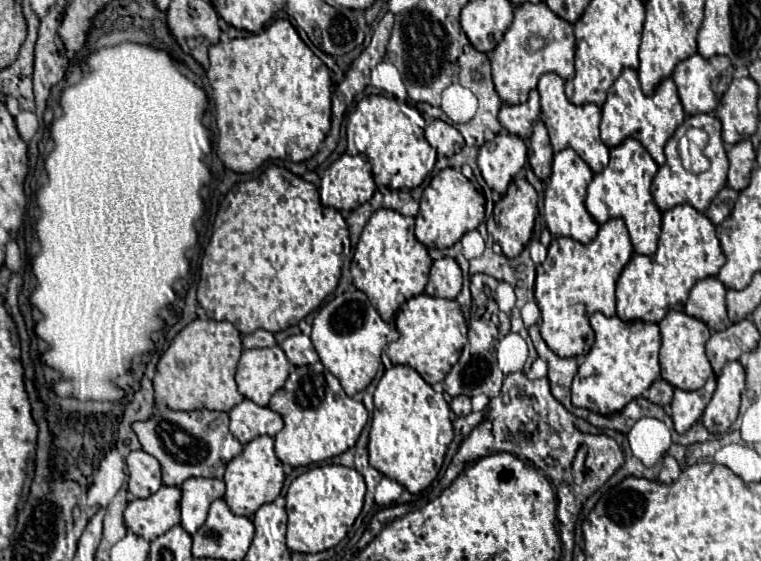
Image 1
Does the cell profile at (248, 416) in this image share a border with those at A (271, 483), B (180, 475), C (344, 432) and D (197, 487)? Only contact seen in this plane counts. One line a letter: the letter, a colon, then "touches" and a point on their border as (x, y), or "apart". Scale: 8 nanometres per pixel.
A: touches (257, 436)
B: touches (231, 431)
C: touches (281, 417)
D: apart

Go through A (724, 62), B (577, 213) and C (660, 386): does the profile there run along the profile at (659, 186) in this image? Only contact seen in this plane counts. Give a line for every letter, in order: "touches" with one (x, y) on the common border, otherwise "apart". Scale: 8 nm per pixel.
A: touches (698, 113)
B: apart
C: apart

